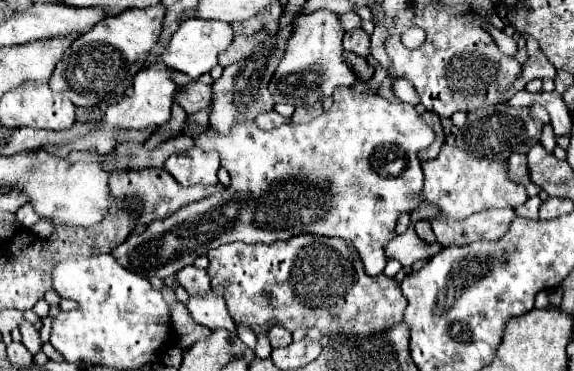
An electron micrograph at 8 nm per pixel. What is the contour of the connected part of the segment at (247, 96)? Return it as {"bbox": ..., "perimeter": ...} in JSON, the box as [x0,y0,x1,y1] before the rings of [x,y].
{"bbox":[209,24,293,134],"perimeter":[[[293,24],[279,30],[275,34],[275,38],[269,38],[269,40],[261,42],[259,46],[255,46],[255,50],[247,58],[227,66],[223,70],[223,76],[213,82],[213,108],[209,114],[209,122],[213,128],[217,128],[221,134],[227,134],[231,130],[233,122],[253,120],[257,114],[269,112],[273,108],[273,98],[267,90],[267,84],[269,84],[271,76],[275,74],[285,50],[287,50],[287,42],[289,42],[291,34],[293,34]]]}

